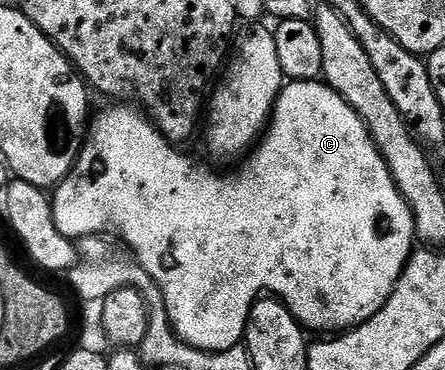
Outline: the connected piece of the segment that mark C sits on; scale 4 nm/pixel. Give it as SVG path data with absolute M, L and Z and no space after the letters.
M322 79L292 80L284 83L261 139L236 172L214 172L207 164L195 164L194 158L178 152L175 149L178 147L162 136L158 128L138 107L128 106L123 102L116 104L119 104L116 108L107 108L96 120L94 117L90 121L78 160L72 166L70 174L54 189L51 209L55 225L57 230L61 230L63 237L72 242L84 236L116 232L128 244L126 247L139 261L139 265L151 275L153 282L161 286L171 325L175 328L175 333L189 346L206 352L224 352L233 350L233 346L243 344L250 310L264 294L282 300L304 329L316 328L317 331L323 332L319 334L350 330L357 324L363 324L369 318L373 318L373 314L377 314L379 306L387 301L387 297L393 295L395 284L401 278L417 244L414 214L394 184L390 168L377 150L365 122L356 114L353 106L349 106L349 102L345 102L345 98L341 98L341 94L337 94L337 90L333 90Z

